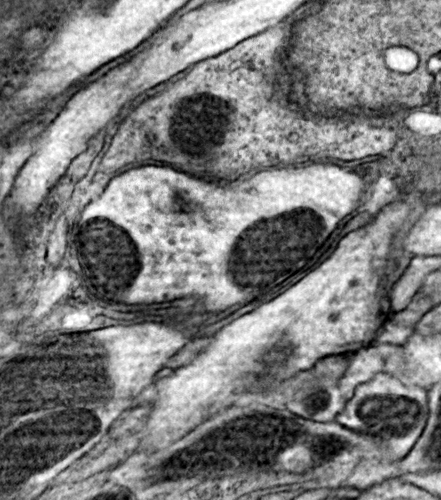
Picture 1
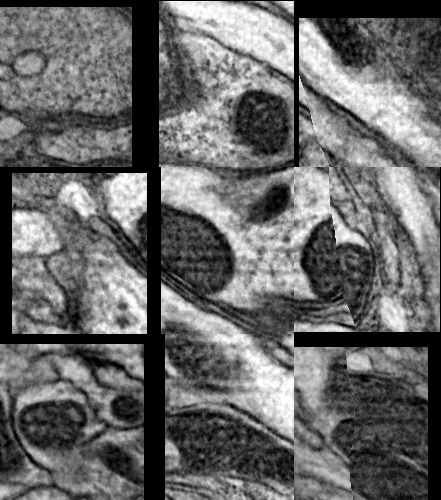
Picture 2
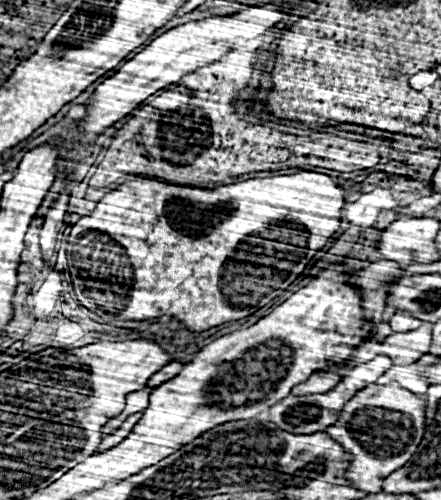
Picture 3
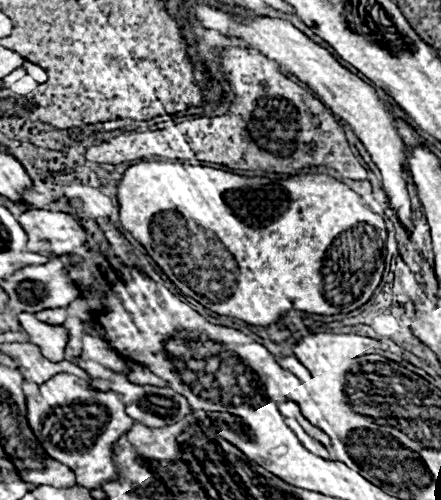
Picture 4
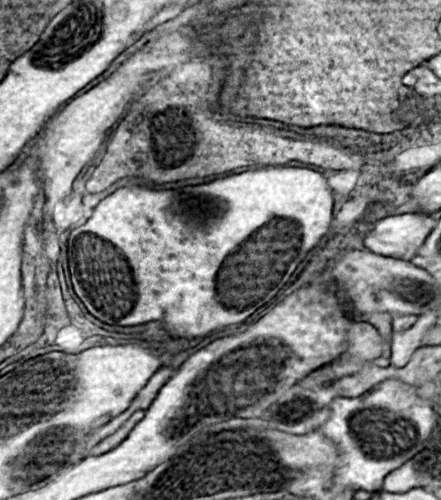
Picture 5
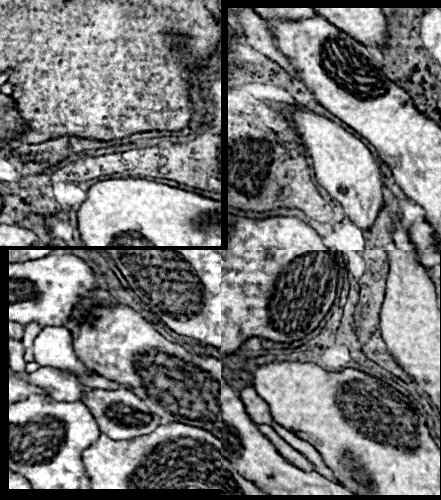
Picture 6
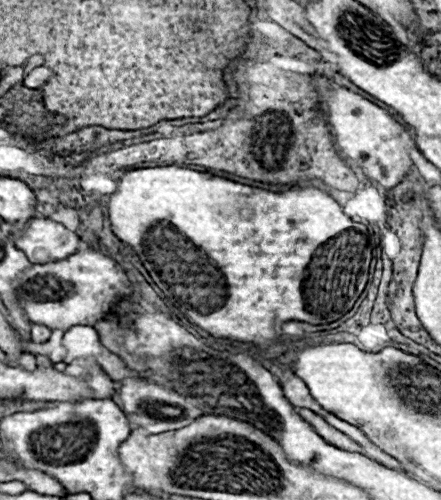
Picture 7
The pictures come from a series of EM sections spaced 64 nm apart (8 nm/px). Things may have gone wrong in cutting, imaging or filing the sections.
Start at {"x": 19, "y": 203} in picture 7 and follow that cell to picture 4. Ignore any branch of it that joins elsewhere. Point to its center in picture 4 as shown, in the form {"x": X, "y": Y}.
{"x": 5, "y": 174}

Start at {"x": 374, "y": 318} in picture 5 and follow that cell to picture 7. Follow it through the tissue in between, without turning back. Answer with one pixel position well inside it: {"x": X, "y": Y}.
{"x": 53, "y": 349}

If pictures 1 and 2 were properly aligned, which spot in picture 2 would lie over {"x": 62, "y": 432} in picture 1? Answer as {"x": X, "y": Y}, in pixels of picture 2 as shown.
{"x": 371, "y": 475}

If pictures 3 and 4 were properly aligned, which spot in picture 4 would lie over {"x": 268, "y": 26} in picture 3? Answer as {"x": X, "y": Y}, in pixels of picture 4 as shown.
{"x": 187, "y": 18}

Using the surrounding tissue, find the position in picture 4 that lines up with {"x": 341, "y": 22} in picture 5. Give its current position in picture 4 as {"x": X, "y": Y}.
{"x": 107, "y": 17}

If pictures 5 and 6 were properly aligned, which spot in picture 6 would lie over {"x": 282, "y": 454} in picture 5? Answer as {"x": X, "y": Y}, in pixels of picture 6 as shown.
{"x": 131, "y": 460}

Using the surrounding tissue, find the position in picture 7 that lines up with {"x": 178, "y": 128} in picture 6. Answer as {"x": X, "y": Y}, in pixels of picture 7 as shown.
{"x": 203, "y": 114}

